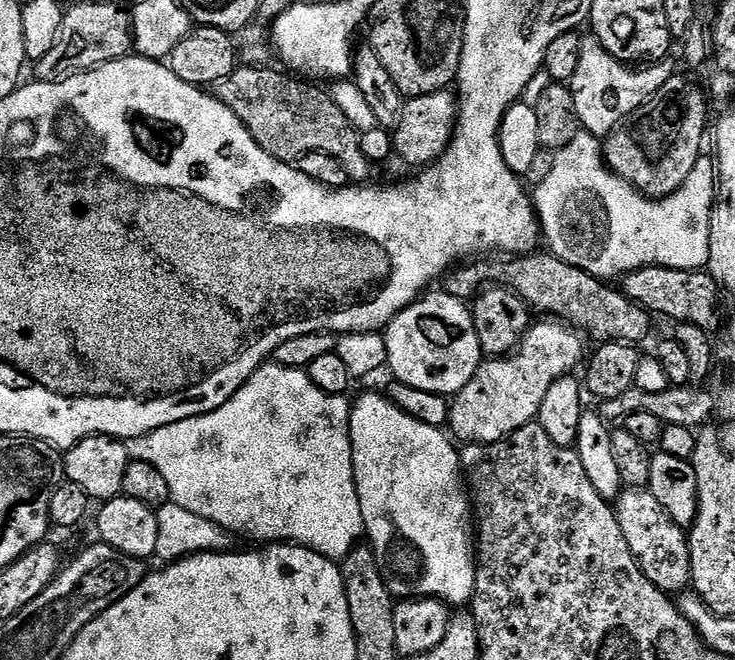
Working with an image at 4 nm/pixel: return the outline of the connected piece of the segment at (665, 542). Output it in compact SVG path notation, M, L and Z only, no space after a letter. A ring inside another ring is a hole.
M647 487L628 488L621 491L619 500L615 501L614 511L618 526L628 543L628 549L640 563L640 569L663 592L680 594L692 583L692 563L688 549L688 536L685 529L673 524L670 514L662 510L662 502L654 498Z

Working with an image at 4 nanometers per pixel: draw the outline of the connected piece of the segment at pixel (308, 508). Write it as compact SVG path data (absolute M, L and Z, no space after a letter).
M275 362L265 363L254 375L241 386L218 410L207 412L194 418L186 418L182 422L174 422L170 426L162 426L158 430L127 441L128 455L133 460L150 462L166 478L168 495L171 503L182 506L182 510L194 510L194 514L202 518L210 518L210 522L218 522L229 534L253 536L256 542L287 542L298 544L317 552L333 562L343 560L344 555L361 543L364 532L362 506L358 502L358 490L352 465L352 443L350 442L350 414L352 404L347 395L327 396L314 382L310 382L307 371L299 368L287 368Z

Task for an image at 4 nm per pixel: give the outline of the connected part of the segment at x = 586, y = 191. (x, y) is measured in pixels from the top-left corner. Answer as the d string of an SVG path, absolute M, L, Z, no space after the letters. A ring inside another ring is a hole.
M580 131L565 148L555 153L555 157L550 174L546 174L543 182L534 188L534 207L551 255L605 282L615 281L615 276L617 279L623 277L625 272L633 272L651 264L691 272L707 265L710 214L716 193L716 165L711 159L701 158L694 170L690 170L690 178L686 178L686 182L682 182L674 194L662 200L653 200L640 195L633 184L627 184L612 172L604 159L601 141L588 132Z

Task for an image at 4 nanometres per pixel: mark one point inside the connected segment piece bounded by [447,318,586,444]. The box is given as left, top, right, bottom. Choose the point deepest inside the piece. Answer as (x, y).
(506, 393)

